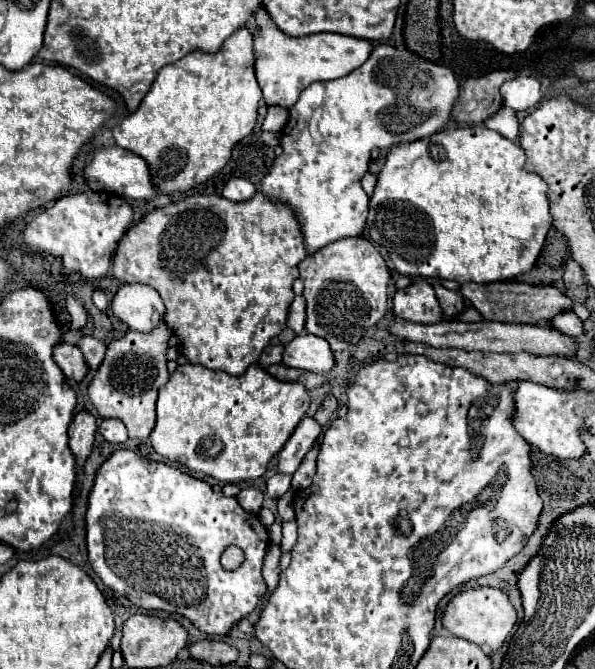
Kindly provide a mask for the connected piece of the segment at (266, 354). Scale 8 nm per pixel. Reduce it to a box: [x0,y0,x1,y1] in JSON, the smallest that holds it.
[258,344,284,368]

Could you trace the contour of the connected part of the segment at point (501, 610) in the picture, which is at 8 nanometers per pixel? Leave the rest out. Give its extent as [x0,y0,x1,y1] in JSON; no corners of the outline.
[442,586,518,652]

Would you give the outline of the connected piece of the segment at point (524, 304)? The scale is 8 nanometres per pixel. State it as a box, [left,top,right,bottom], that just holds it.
[460,282,572,324]

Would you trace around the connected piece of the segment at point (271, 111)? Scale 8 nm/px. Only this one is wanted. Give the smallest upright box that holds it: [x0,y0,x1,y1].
[262,108,288,132]

